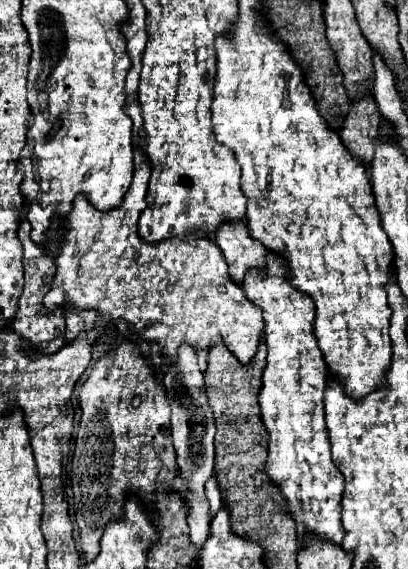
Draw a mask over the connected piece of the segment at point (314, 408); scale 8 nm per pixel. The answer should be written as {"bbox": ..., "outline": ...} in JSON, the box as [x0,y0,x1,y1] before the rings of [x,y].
{"bbox":[244,252,344,546],"outline":[[[268,252],[268,268],[264,270],[250,270],[244,280],[244,294],[252,300],[254,306],[258,306],[264,314],[264,334],[266,334],[266,346],[268,346],[268,364],[262,376],[262,390],[260,390],[260,410],[262,410],[262,422],[268,430],[268,458],[264,472],[268,480],[280,490],[284,498],[286,512],[296,522],[296,536],[298,546],[304,544],[304,534],[314,534],[322,540],[328,540],[336,546],[342,544],[344,530],[340,524],[340,500],[342,500],[342,488],[344,480],[338,468],[334,468],[334,462],[330,458],[330,438],[328,428],[324,422],[324,388],[326,388],[326,376],[328,368],[322,360],[322,352],[314,340],[314,302],[310,296],[298,292],[290,280],[286,278],[286,264],[278,254]]]}

